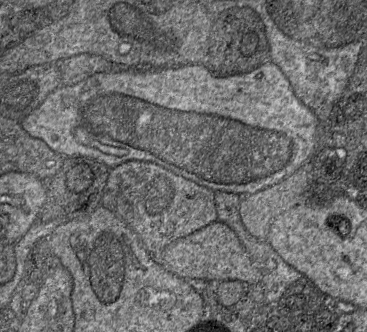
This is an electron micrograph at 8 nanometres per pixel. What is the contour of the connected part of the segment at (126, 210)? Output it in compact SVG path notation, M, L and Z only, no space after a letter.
M131 160L110 169L100 204L119 216L140 237L152 257L159 257L173 241L218 220L213 190L145 161Z

